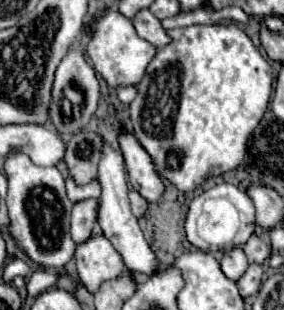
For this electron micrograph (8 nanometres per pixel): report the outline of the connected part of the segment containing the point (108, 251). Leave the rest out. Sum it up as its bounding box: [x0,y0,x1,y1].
[74,235,134,293]

